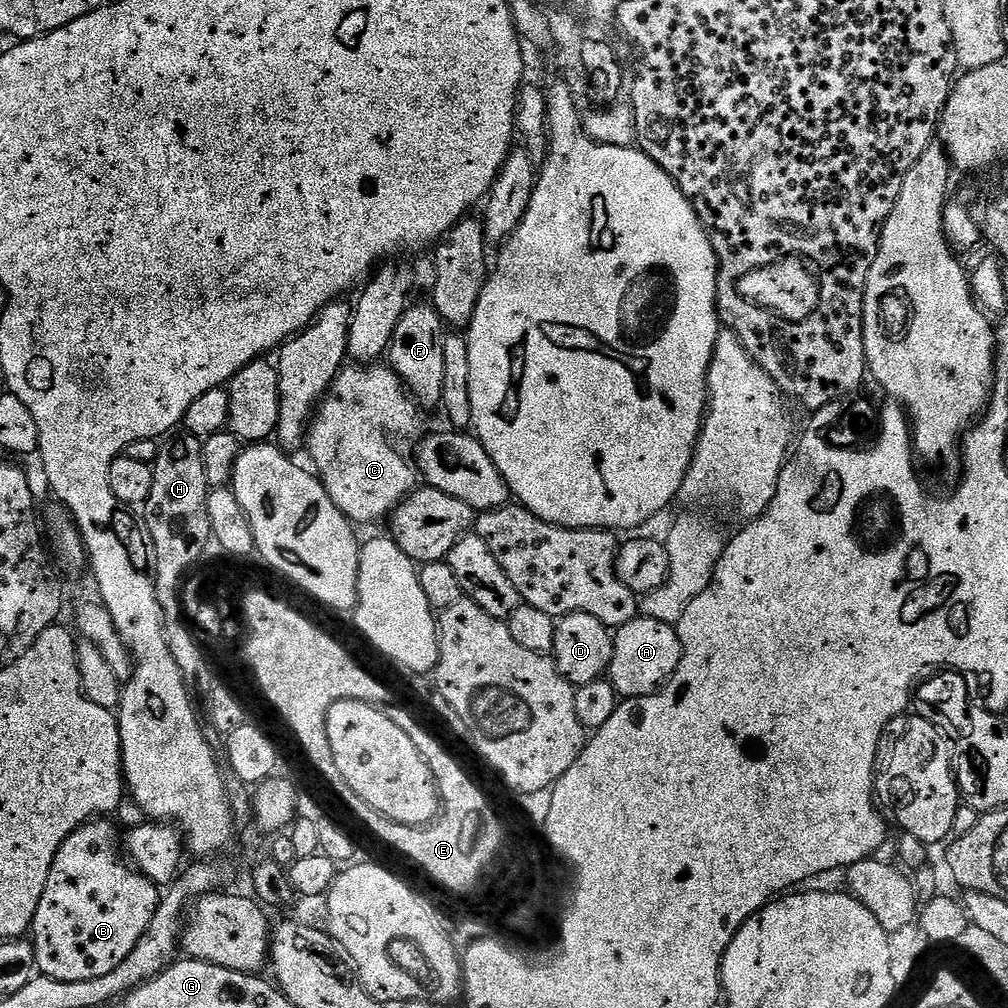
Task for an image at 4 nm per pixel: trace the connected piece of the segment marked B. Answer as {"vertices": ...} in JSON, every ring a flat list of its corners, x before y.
{"vertices":[[96,818,91,822,84,824,77,832,70,834,70,838,66,838,66,842,62,842,62,846,58,850,58,854,54,858,54,866,50,866,50,878,46,878,46,890,42,890,42,902,38,902,38,910,32,919,30,929,30,939,34,950,36,951,36,967,45,976,57,979,58,982,83,982,87,979,100,978,102,975,109,974,112,970,125,962,126,956,130,955,134,950,135,944,144,934,147,927,154,918,155,910,160,904,162,897,161,889,152,880,147,880,144,876,137,874,127,863,120,864,120,856,122,860,122,848,116,845,116,832,118,828,115,823,107,824,107,819]]}

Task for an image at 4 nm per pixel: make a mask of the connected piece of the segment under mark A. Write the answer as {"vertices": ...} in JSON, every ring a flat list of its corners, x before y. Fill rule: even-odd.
{"vertices":[[640,614,636,619,615,629,612,638,612,664,606,676,620,698,649,696,660,691,675,674,683,653,684,648,673,625]]}

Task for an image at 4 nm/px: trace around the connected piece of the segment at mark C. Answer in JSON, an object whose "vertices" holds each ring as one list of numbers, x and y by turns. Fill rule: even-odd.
{"vertices":[[376,362,371,366,345,366,340,369,340,373,336,375,335,382,325,394,324,399,320,401,308,426,308,435,306,437,306,449,308,448,308,456,312,459,311,467,314,469,315,475,323,484,326,494,330,494,330,498,334,502,334,506,338,506,338,510,342,510,342,514,351,520,353,525,361,526,360,524,372,524,375,520,380,520,389,515,392,509,412,492,415,492,418,487,418,473,414,467,413,461,408,460,399,452,398,449,392,448,392,436,408,436,420,424,421,409,418,407,415,400,408,394,407,388,398,378,398,374,391,366,385,366,383,363]]}

